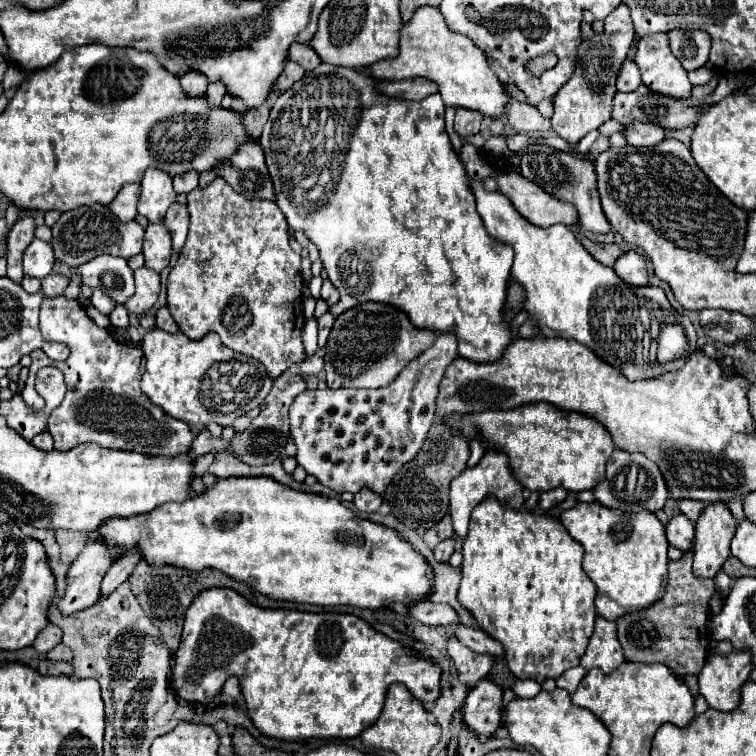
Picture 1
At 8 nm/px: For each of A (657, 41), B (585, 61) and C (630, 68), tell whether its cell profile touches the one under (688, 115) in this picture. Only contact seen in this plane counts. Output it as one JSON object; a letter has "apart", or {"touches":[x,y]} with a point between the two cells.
{"A":{"touches":[662,94]},"B":{"touches":[611,104]},"C":{"touches":[630,91]}}

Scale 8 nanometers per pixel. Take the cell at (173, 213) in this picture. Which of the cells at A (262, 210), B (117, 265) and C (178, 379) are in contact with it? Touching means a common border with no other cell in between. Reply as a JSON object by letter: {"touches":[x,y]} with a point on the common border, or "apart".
{"A":{"touches":[189,226]},"B":"apart","C":"apart"}

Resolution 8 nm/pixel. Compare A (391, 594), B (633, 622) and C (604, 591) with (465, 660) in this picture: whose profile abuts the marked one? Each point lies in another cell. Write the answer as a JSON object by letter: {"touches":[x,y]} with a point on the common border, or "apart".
{"A":"apart","B":"apart","C":"apart"}

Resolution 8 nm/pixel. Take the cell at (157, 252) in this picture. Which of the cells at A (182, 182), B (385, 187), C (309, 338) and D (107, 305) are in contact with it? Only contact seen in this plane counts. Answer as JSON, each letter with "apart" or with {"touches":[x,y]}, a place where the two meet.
{"A":"apart","B":"apart","C":"apart","D":"apart"}

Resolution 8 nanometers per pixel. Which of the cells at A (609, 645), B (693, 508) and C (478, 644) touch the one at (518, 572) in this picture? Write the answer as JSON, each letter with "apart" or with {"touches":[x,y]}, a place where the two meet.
{"A":{"touches":[588,640]},"B":"apart","C":{"touches":[493,638]}}

